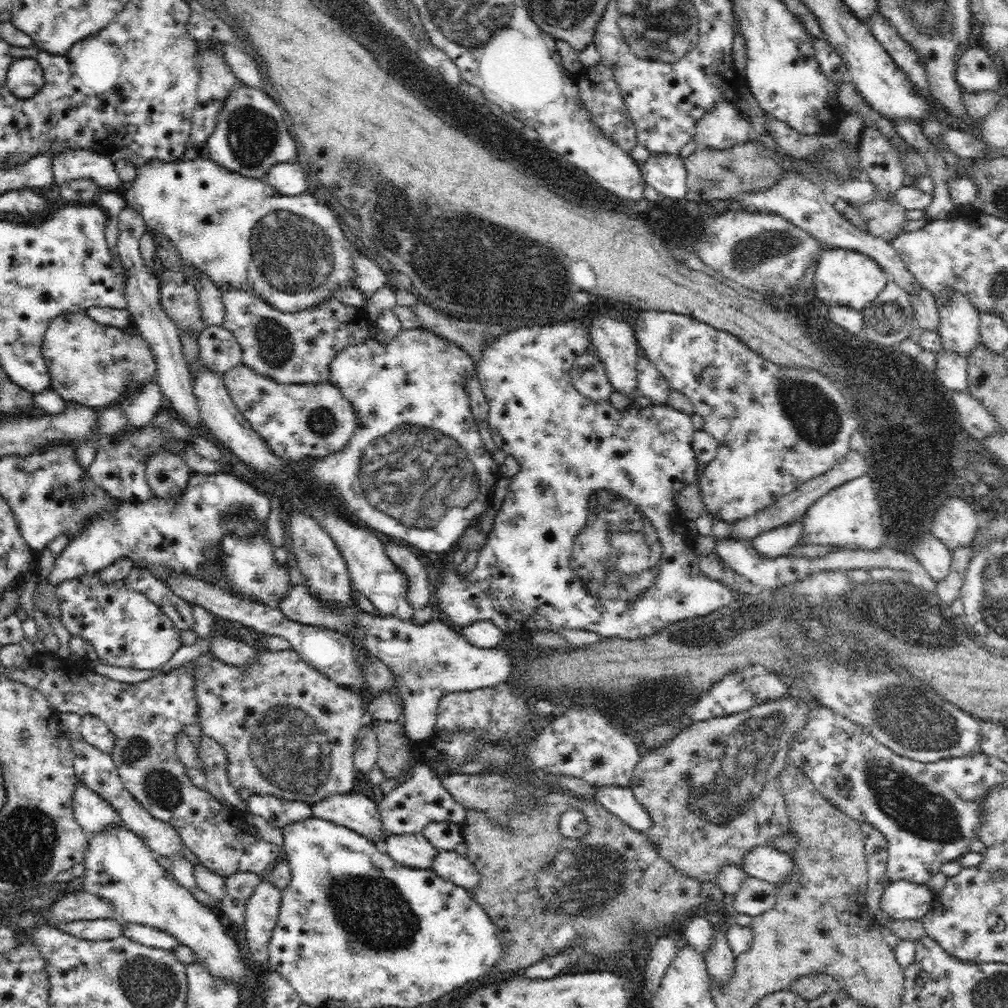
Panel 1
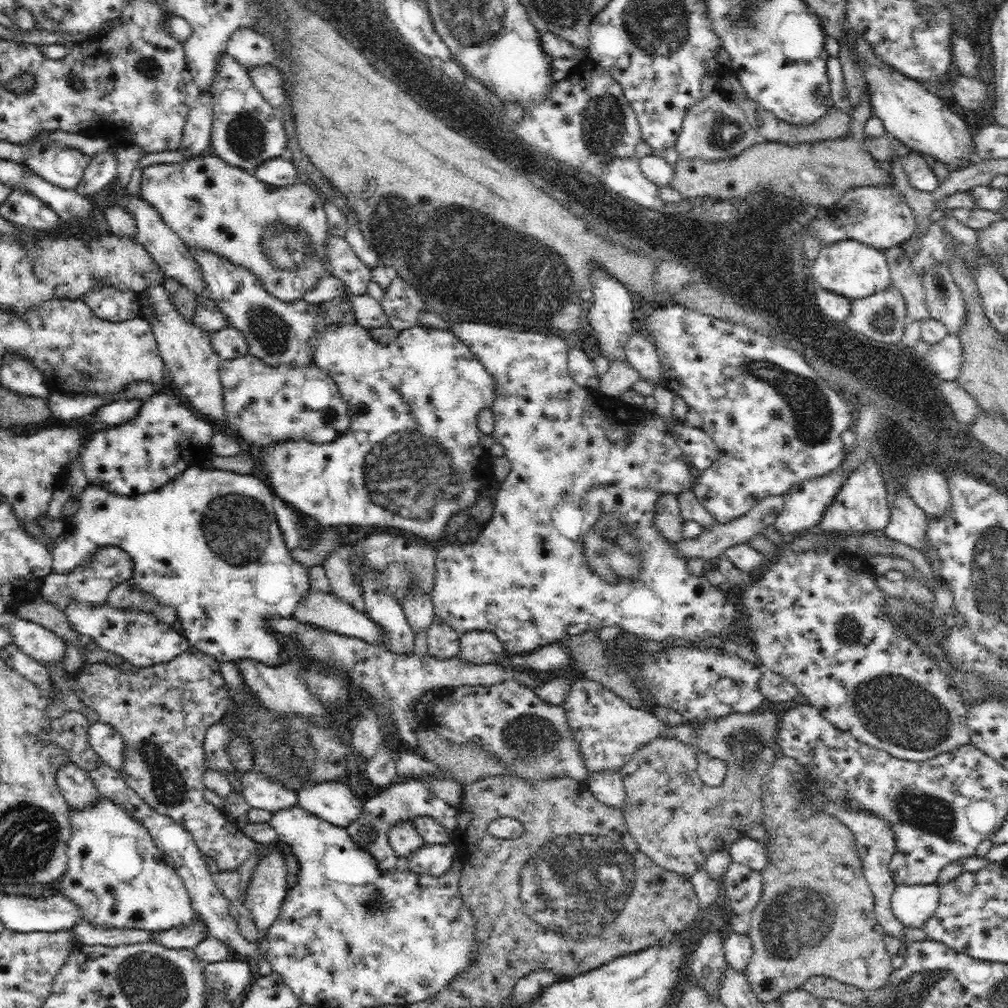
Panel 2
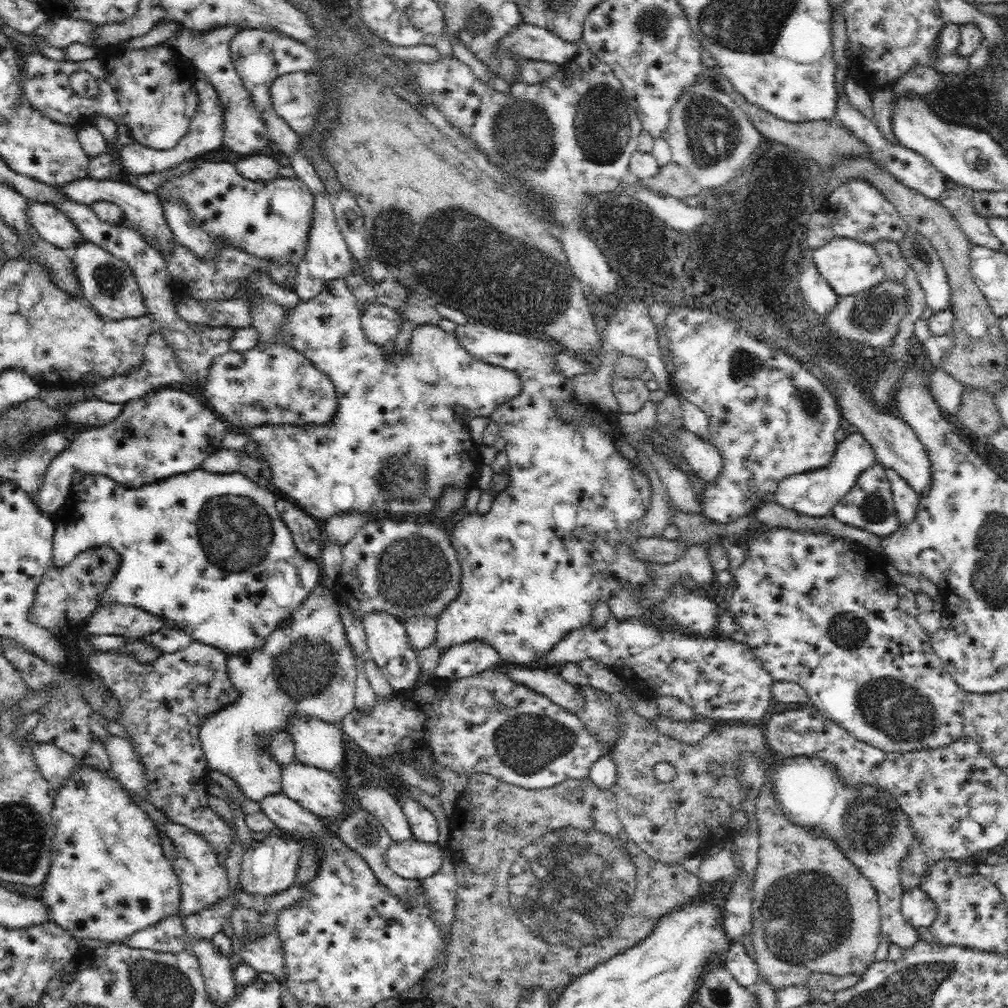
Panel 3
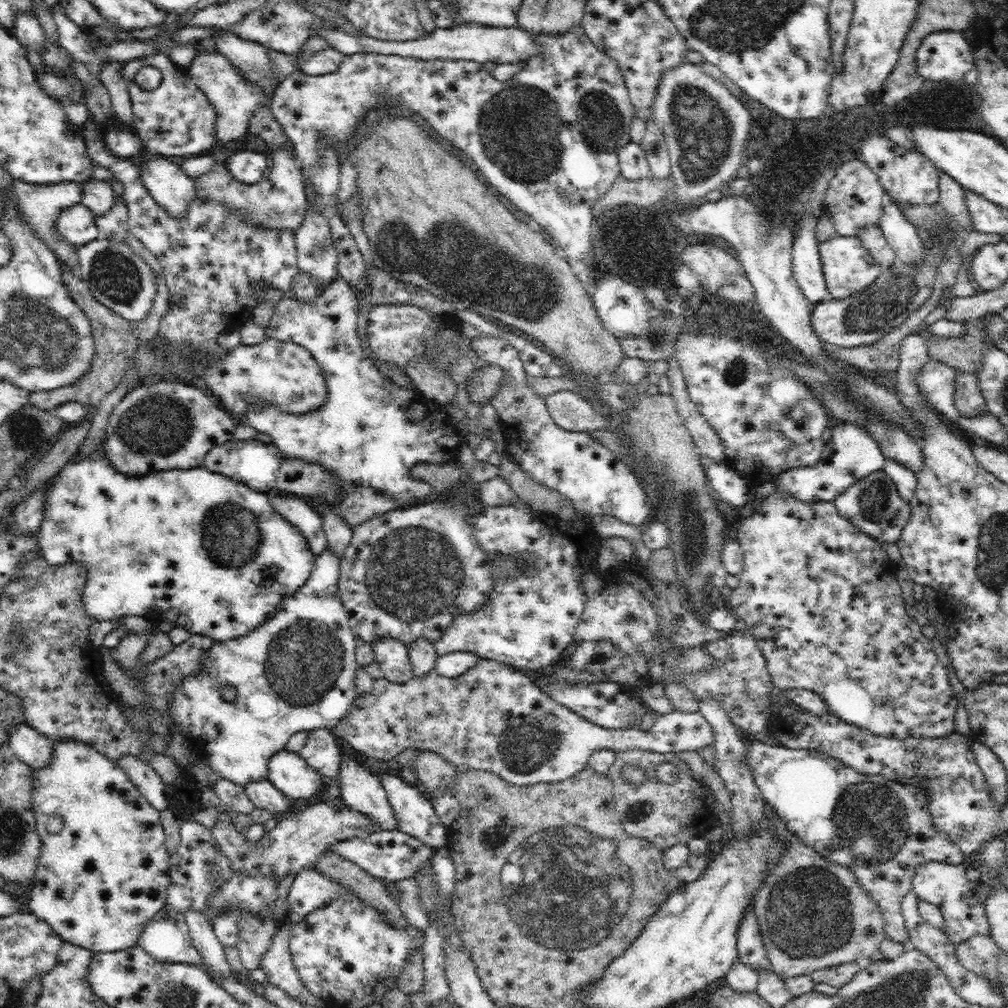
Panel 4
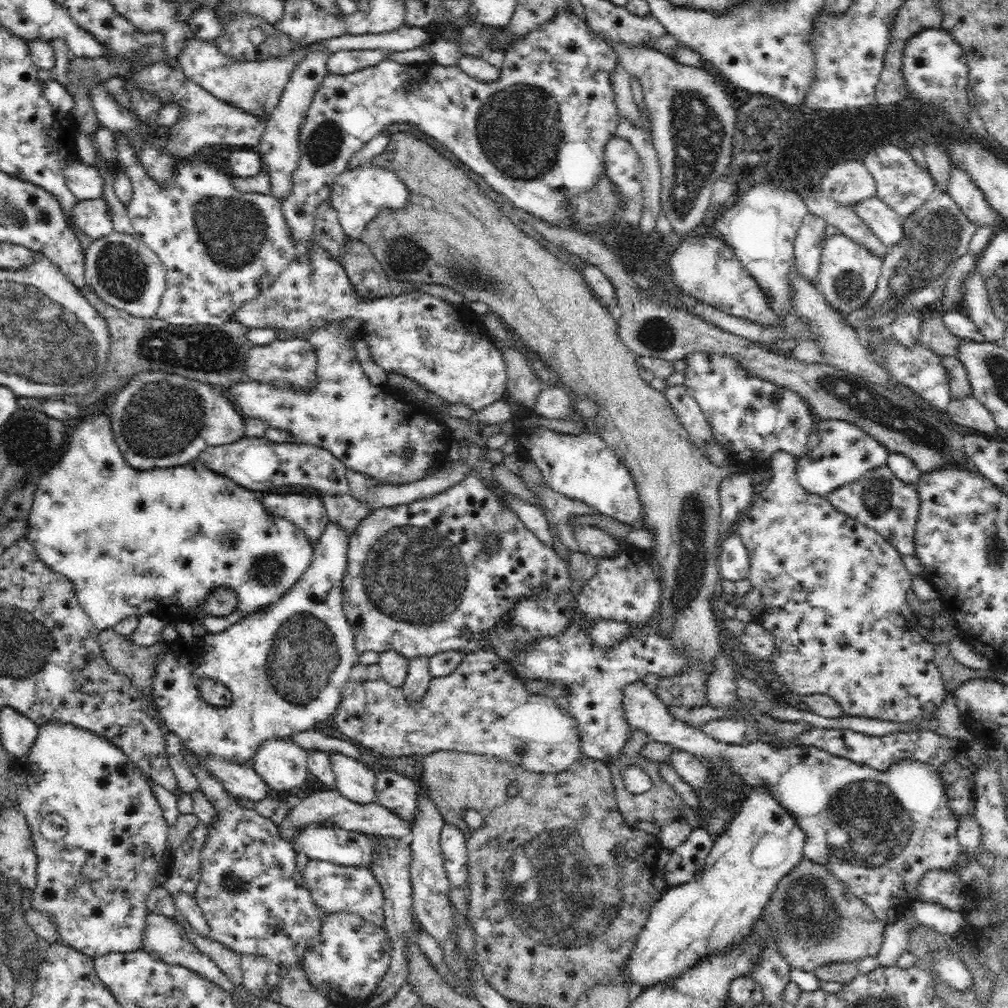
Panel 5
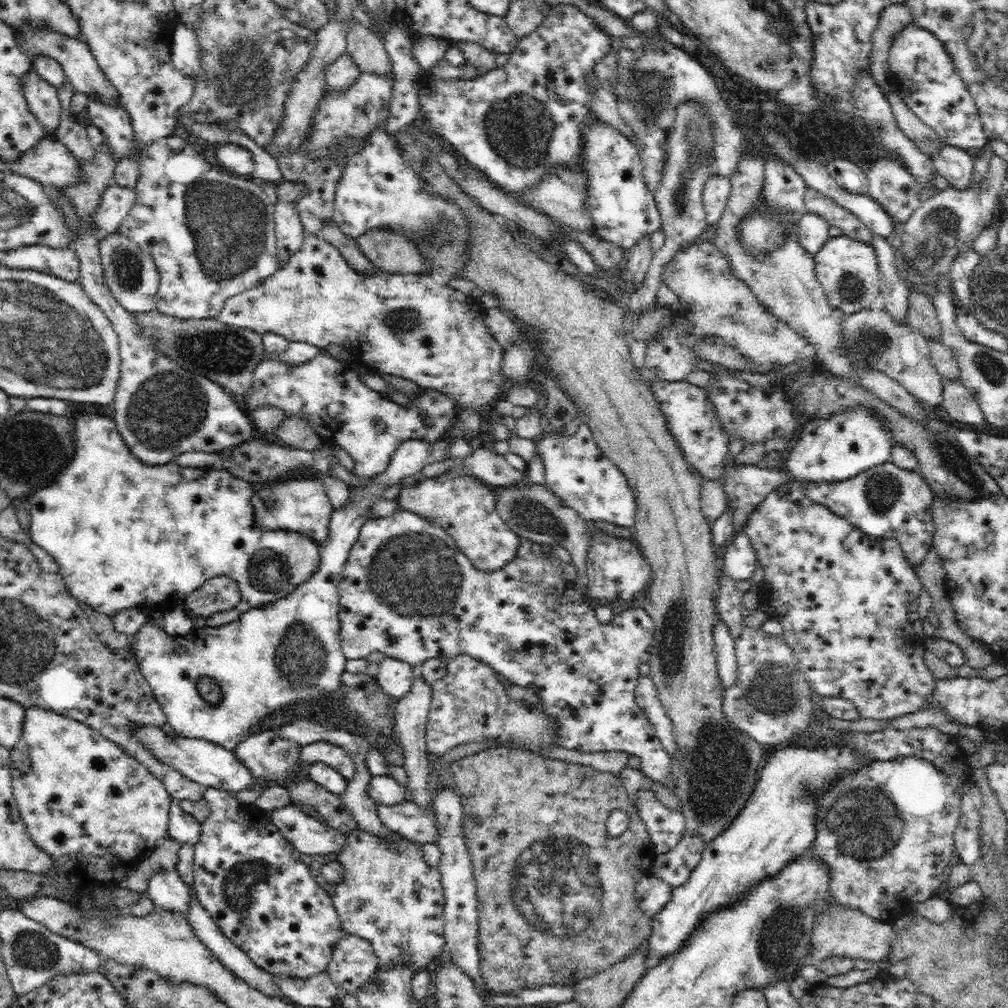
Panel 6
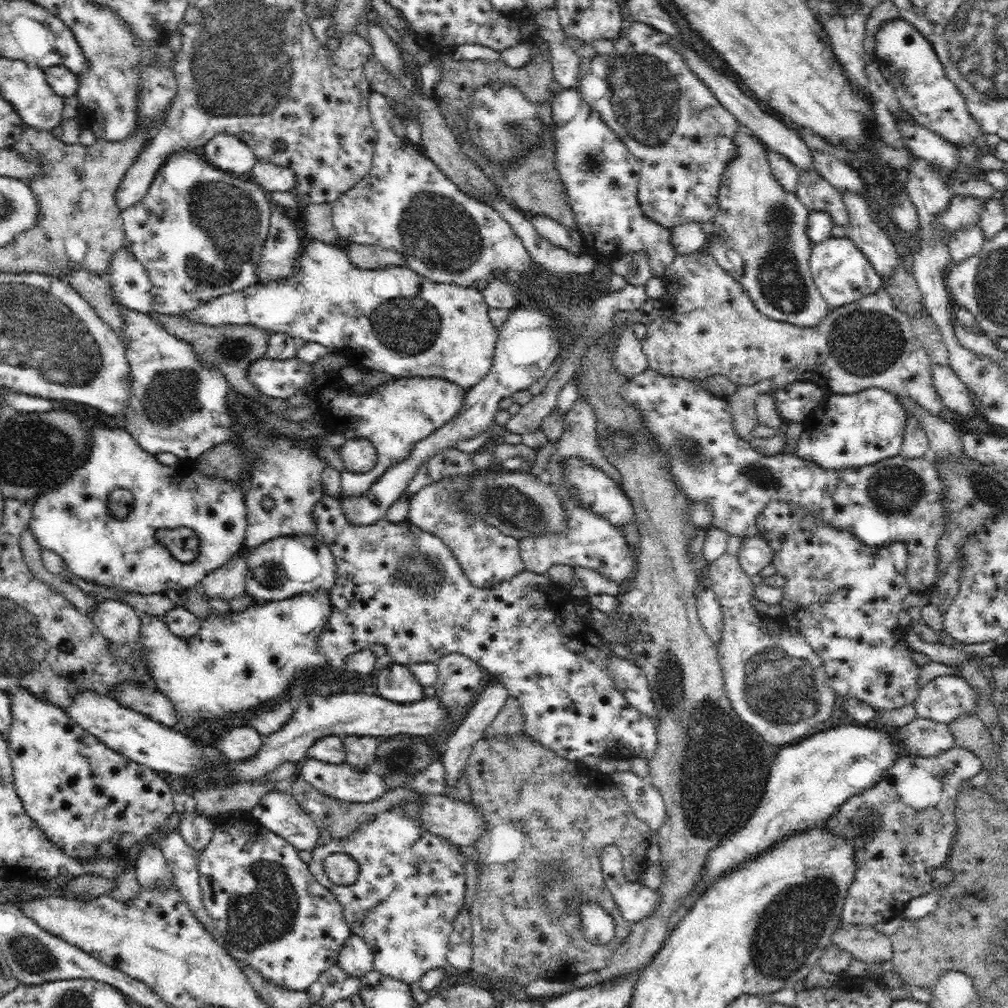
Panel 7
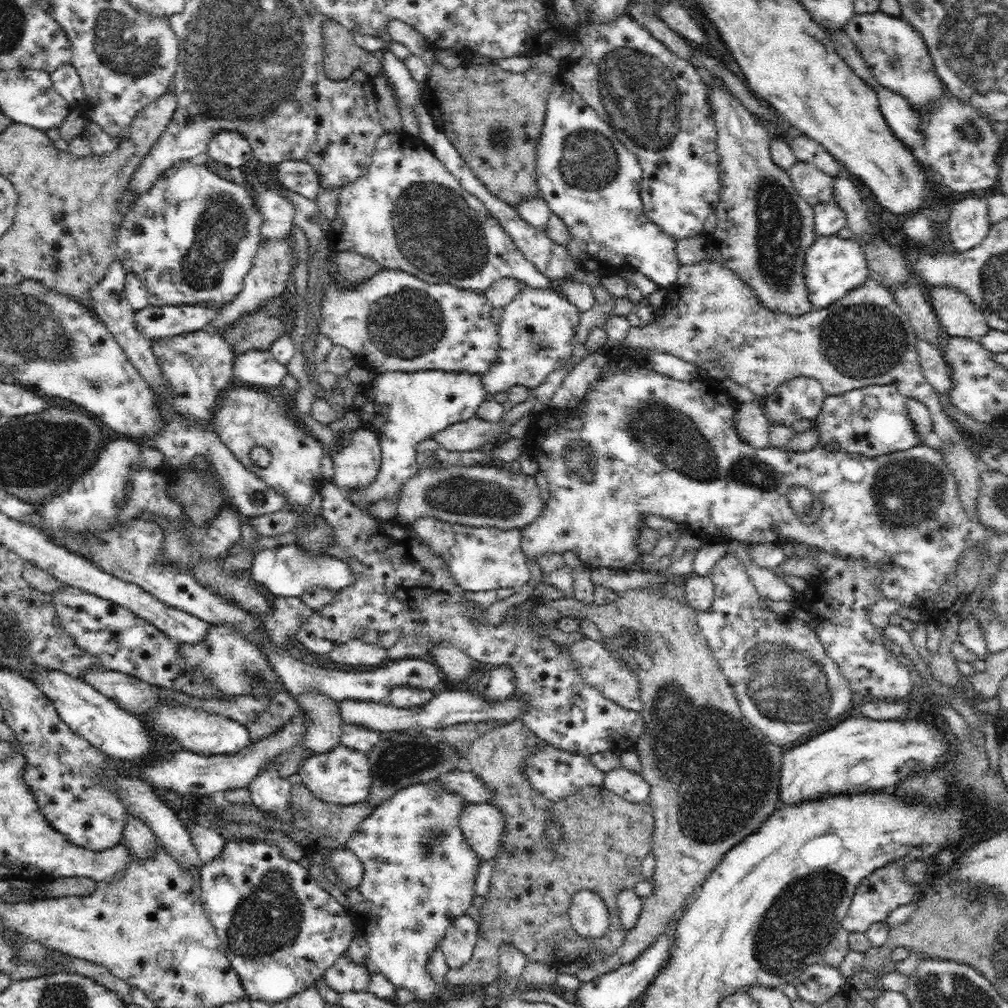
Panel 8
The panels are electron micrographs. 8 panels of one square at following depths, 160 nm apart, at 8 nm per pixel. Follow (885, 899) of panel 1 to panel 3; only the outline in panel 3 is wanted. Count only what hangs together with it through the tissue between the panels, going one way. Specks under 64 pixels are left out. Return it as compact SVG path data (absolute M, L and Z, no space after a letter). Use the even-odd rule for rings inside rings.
M918 886L903 891L900 914L914 928L929 927L937 916L935 902Z

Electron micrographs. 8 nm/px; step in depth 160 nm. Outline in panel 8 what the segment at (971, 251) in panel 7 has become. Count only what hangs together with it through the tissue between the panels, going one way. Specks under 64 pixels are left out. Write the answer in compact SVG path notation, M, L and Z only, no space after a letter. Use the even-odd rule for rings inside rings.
M974 194L955 201L951 206L949 218L946 235L954 253L976 248L988 236L992 226L988 219L987 199Z

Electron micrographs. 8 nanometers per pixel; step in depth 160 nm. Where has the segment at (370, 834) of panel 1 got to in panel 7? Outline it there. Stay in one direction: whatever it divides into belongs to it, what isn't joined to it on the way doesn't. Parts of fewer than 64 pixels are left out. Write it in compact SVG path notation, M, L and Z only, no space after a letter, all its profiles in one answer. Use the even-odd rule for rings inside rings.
M250 725L234 728L227 734L220 734L215 739L216 749L225 755L228 761L244 762L260 752L264 736Z

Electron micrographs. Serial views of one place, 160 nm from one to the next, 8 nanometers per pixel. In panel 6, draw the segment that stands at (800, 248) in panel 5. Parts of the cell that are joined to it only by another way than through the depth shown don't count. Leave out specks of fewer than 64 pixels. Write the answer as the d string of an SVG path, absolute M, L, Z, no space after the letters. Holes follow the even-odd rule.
M804 212L796 226L798 243L803 246L807 254L814 256L831 238L829 230L830 228L825 218L816 213Z

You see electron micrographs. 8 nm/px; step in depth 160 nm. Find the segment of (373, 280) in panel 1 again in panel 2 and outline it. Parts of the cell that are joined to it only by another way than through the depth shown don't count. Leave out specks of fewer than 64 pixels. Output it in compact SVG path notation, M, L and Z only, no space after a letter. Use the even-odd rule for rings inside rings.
M328 238L328 273L339 278L348 292L348 296L367 294L372 281L372 269L368 269L362 260L350 249L345 238Z

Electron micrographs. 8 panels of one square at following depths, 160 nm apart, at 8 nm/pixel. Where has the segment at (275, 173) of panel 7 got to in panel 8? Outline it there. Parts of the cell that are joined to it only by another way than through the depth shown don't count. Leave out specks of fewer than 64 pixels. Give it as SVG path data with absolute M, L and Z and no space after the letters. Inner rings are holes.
M283 160L273 166L276 179L282 186L292 192L298 192L310 200L316 200L320 188L319 174L316 169L304 160Z

